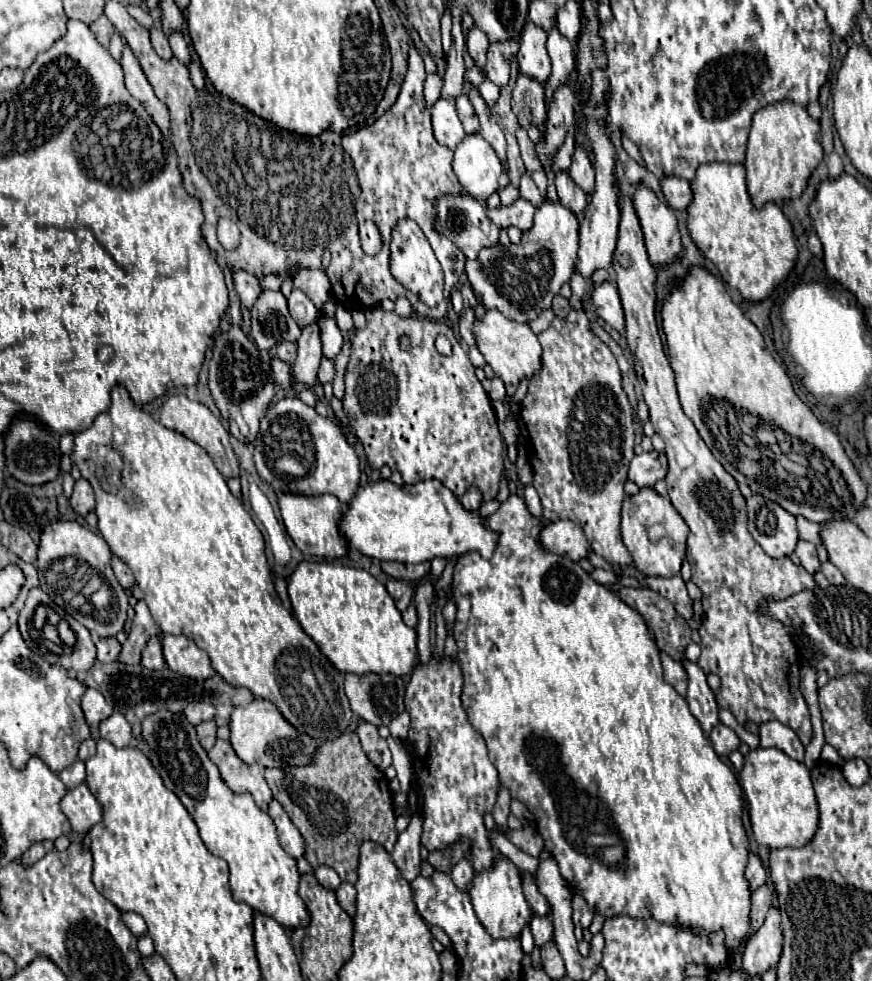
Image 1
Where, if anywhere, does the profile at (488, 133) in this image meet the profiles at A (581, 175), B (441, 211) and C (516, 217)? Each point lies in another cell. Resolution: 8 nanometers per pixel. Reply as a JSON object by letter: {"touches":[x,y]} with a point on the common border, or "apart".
{"A":"apart","B":"apart","C":"apart"}

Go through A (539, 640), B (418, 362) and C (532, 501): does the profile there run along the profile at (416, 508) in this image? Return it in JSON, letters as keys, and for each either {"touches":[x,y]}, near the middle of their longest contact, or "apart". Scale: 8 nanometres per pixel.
{"A":{"touches":[478,551]},"B":{"touches":[438,480]},"C":"apart"}

